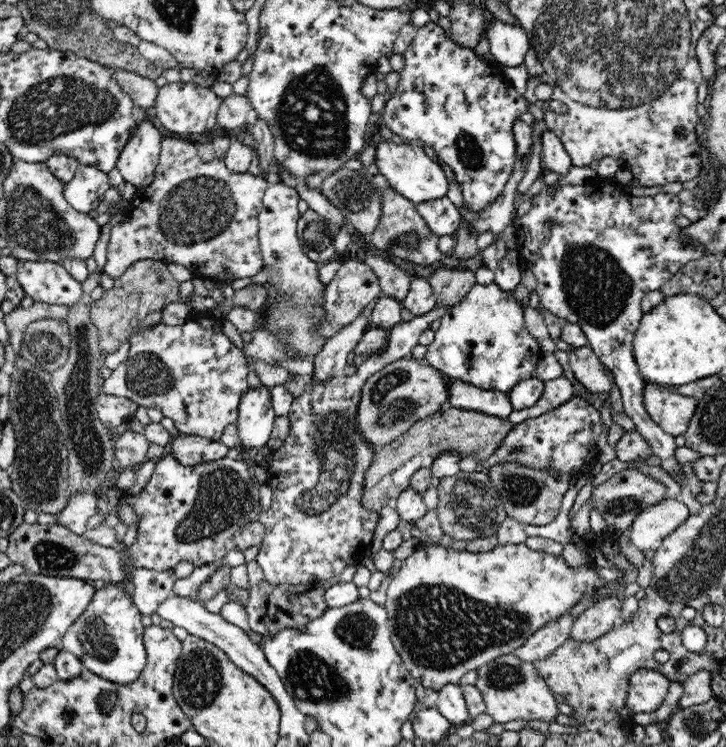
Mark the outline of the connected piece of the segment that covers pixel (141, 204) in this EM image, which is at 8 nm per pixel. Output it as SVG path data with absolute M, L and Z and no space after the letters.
M165 135L155 170L156 180L135 193L128 209L128 220L124 223L116 221L112 226L102 272L115 280L124 274L132 262L144 258L161 260L167 264L182 264L190 270L193 277L222 283L245 279L262 270L265 264L259 245L257 216L261 210L267 182L264 178L249 173L234 173L225 165L225 152L230 148L231 141L228 136L215 138L212 144L216 150L216 158L212 162L204 162L198 156L193 139Z

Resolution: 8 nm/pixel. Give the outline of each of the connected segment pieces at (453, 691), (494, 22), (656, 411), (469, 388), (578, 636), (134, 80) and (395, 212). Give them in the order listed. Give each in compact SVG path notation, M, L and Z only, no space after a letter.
M459 684L443 686L437 694L436 708L455 728L472 720L470 713L468 713L463 690Z
M495 17L486 21L485 38L490 45L490 51L496 60L498 67L518 66L524 62L525 56L530 49L527 33L517 23L507 23Z
M647 380L646 384L647 386L643 391L643 402L647 414L653 419L655 424L660 425L672 437L684 435L690 423L689 419L692 418L696 411L697 399L676 393L676 390L670 388L670 386L660 386Z
M446 375L445 378L449 383L448 401L450 401L452 408L472 410L500 419L506 419L513 412L508 394L483 390Z
M619 596L606 597L587 608L574 621L571 637L576 640L594 640L606 634L620 621L622 599Z
M112 70L113 75L128 96L140 107L151 112L156 104L158 87L152 79L128 72L127 70Z
M384 189L382 195L382 214L377 227L372 232L372 246L384 250L387 256L398 256L404 260L410 260L416 264L432 264L443 258L442 252L438 249L438 238L426 221L418 214L416 203L396 193L394 189Z

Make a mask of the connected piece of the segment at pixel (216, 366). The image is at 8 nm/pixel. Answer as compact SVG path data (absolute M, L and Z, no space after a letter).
M196 314L191 315L191 318L186 320L184 324L176 324L176 326L170 326L169 324L161 322L152 328L139 328L134 334L129 336L127 358L112 371L112 376L104 382L103 393L120 398L128 398L132 400L132 402L136 402L136 405L146 409L158 408L163 418L172 419L180 435L194 435L210 438L211 440L220 440L224 430L226 430L228 426L237 423L240 400L244 398L244 394L249 390L247 386L247 376L249 372L246 359L244 359L244 353L242 353L240 347L237 347L230 341L230 338L222 331L222 326L223 319L217 317L212 318L211 315Z

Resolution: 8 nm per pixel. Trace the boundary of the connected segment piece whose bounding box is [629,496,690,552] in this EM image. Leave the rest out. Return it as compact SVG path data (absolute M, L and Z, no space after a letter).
M668 496L658 504L646 508L635 518L630 530L630 540L639 550L654 550L689 518L684 503Z

